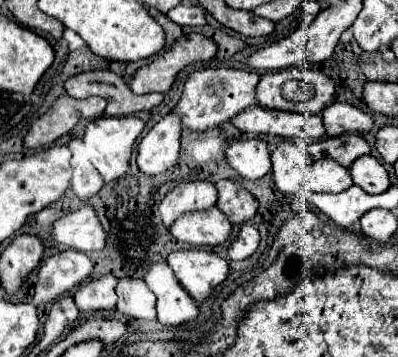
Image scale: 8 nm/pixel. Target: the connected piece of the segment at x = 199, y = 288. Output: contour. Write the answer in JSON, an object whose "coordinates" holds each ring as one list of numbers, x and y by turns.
{"coordinates":[[176,250,166,258,194,300,204,300,228,276,228,262,210,250]]}

